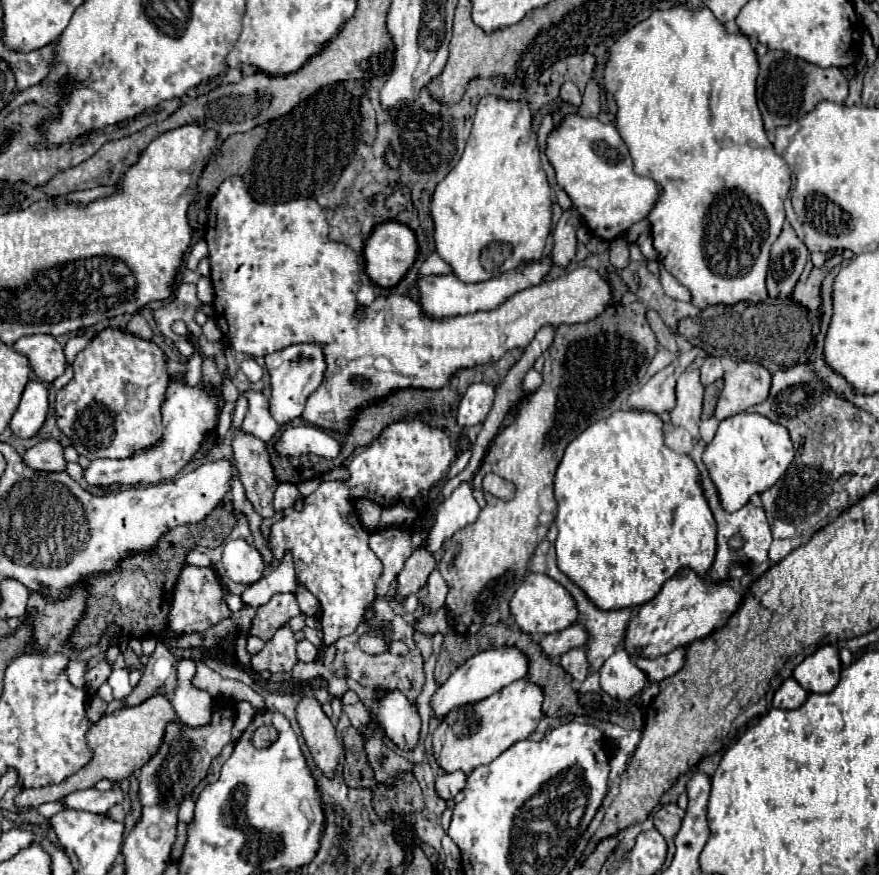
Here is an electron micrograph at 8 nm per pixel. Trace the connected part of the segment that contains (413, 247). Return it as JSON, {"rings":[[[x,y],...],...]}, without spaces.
{"rings":[[[385,222],[373,230],[373,234],[369,236],[369,240],[365,244],[365,270],[377,286],[393,288],[413,266],[415,256],[417,256],[417,240],[415,240],[413,230],[405,228],[405,224],[401,224],[401,222]]]}

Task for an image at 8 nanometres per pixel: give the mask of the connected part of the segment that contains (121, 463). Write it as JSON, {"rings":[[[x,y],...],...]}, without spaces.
{"rings":[[[173,378],[165,400],[161,406],[163,414],[163,440],[161,444],[151,446],[145,452],[139,452],[125,460],[93,460],[83,470],[83,480],[89,486],[111,486],[111,484],[157,484],[161,480],[173,478],[199,450],[205,434],[211,432],[217,424],[217,398],[211,390],[205,390],[201,384],[191,388],[185,384],[185,378]]]}

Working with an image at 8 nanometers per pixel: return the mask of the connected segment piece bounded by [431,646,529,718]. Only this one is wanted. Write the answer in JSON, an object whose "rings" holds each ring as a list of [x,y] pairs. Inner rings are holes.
{"rings":[[[499,646],[499,648],[491,648],[491,650],[483,650],[475,656],[471,656],[465,664],[461,664],[451,678],[439,686],[439,690],[433,696],[433,714],[437,718],[445,716],[449,710],[453,710],[455,706],[461,704],[469,704],[469,702],[477,702],[483,700],[487,696],[491,696],[493,692],[499,692],[503,686],[521,680],[527,676],[529,670],[529,658],[517,648],[517,646]]]}

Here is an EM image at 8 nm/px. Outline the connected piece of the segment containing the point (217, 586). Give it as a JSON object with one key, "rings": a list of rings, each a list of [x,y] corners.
{"rings":[[[185,566],[181,570],[181,576],[177,580],[173,602],[171,602],[171,614],[169,614],[169,630],[175,634],[193,634],[203,632],[209,626],[215,626],[217,622],[231,618],[231,610],[225,602],[225,588],[215,574],[211,566],[199,568],[199,566]]]}

